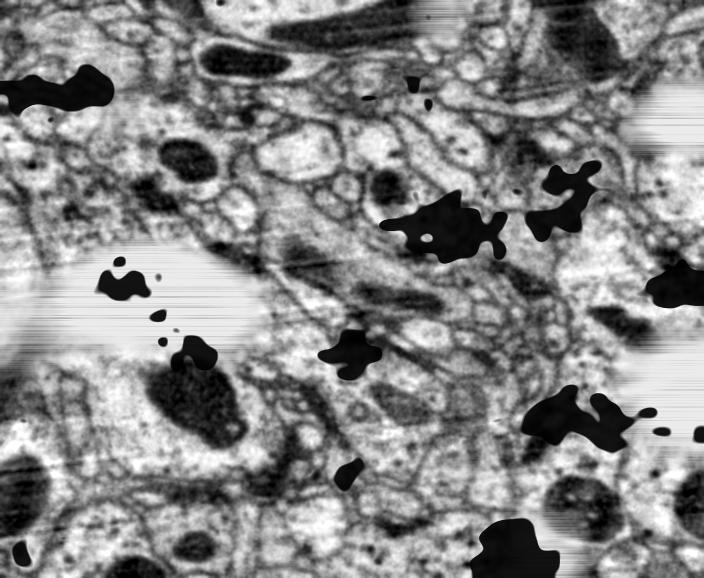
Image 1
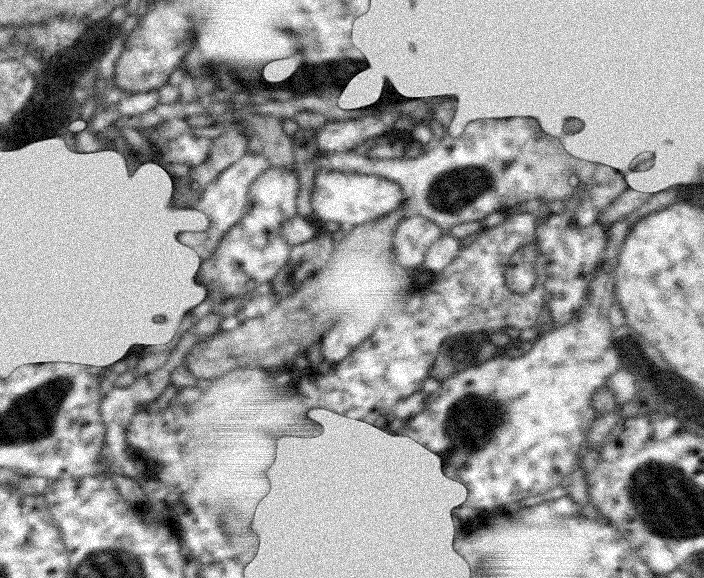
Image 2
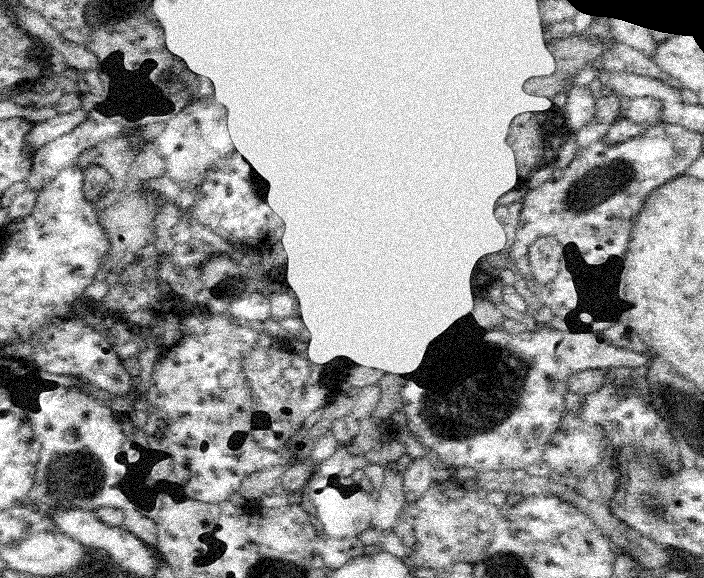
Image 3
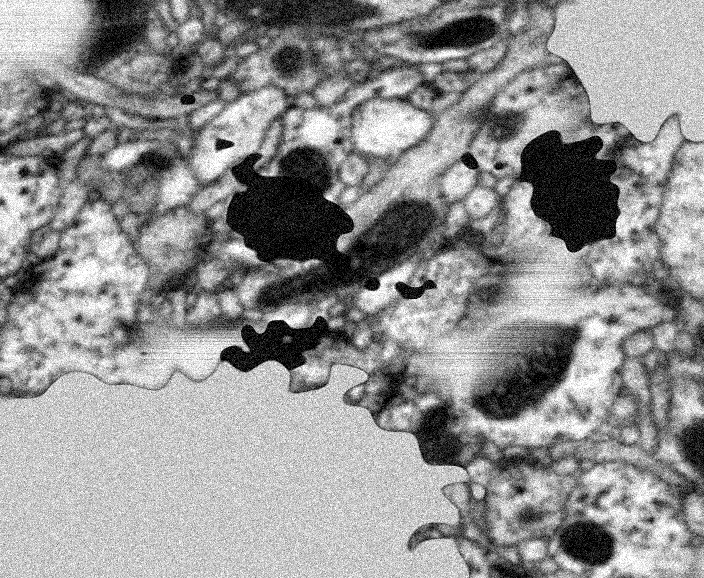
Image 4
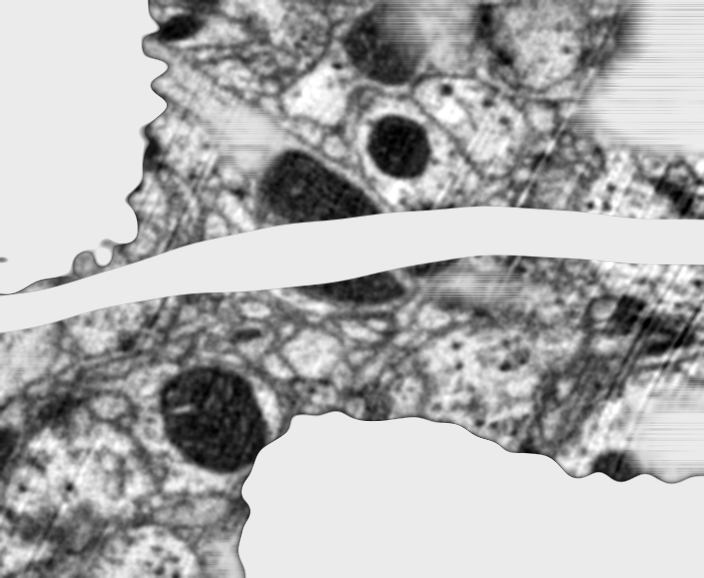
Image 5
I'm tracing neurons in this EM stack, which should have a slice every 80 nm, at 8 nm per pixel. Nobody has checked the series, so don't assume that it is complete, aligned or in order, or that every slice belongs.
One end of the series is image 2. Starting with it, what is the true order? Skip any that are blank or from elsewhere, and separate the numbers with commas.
2, 1, 4, 3, 5

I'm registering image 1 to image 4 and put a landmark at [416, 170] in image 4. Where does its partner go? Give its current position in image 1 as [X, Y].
[281, 195]

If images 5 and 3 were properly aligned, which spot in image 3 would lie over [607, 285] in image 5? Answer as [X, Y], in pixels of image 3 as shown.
[75, 284]

